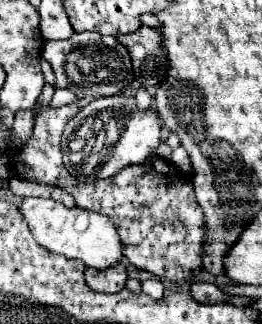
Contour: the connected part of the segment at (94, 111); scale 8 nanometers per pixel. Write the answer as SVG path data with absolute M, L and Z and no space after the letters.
M124 94L106 96L86 104L64 128L62 156L68 172L76 180L100 180L112 178L118 170L130 164L140 164L148 156L156 154L160 144L162 122L154 108L140 110L136 100Z

